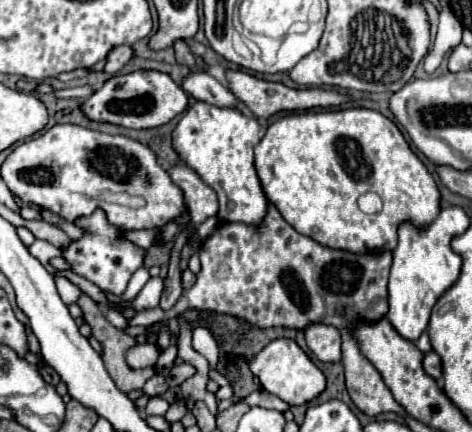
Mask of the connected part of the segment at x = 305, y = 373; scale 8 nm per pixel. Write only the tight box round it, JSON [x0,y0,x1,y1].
[250,337,326,405]

